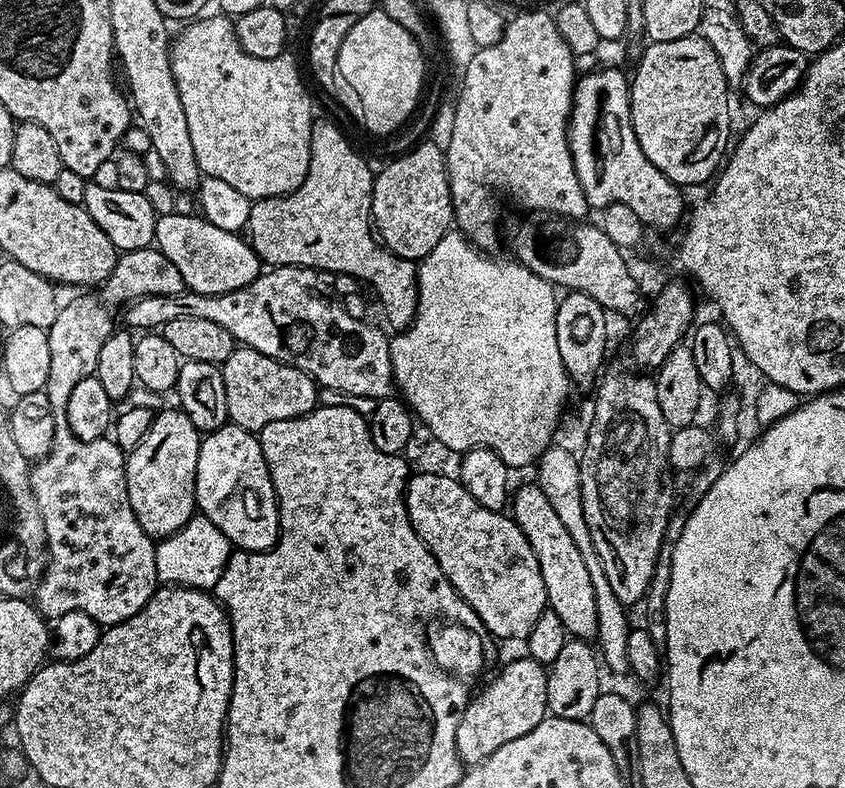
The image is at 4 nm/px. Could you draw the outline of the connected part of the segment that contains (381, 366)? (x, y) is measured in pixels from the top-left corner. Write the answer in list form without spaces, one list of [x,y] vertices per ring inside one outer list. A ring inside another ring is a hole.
[[[269,267],[267,270],[261,271],[259,276],[254,278],[254,282],[250,282],[246,286],[242,286],[238,290],[230,290],[228,293],[220,294],[202,294],[185,290],[178,294],[154,294],[153,296],[143,296],[141,300],[134,300],[131,304],[123,309],[124,320],[129,329],[144,328],[140,330],[160,330],[163,329],[166,322],[174,322],[174,318],[206,318],[210,322],[215,322],[217,326],[222,326],[222,330],[232,335],[232,339],[237,345],[245,348],[253,348],[262,354],[266,354],[270,358],[274,358],[283,364],[294,366],[298,370],[302,370],[307,376],[312,377],[321,389],[329,388],[332,392],[341,392],[341,397],[352,398],[348,396],[357,396],[360,400],[368,400],[367,402],[375,402],[377,400],[389,399],[397,391],[396,382],[392,378],[392,363],[390,362],[390,336],[383,327],[379,328],[376,324],[371,324],[368,320],[363,320],[358,313],[352,309],[352,303],[355,302],[356,296],[351,292],[352,287],[357,287],[358,281],[353,276],[337,276],[334,272],[315,272],[313,268],[277,268]],[[312,288],[336,288],[332,292],[332,296],[323,296],[320,292],[315,292]]]

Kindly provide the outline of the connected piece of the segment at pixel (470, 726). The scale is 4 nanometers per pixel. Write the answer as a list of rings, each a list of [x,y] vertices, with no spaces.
[[[521,654],[517,660],[510,661],[481,692],[479,689],[469,699],[462,722],[458,722],[456,735],[456,752],[465,765],[481,764],[494,754],[494,750],[498,750],[498,746],[506,746],[506,742],[514,742],[514,738],[530,734],[534,726],[546,719],[549,715],[548,673],[545,665],[527,654]]]

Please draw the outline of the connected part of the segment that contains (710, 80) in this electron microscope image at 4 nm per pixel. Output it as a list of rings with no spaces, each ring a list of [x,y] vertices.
[[[699,34],[674,38],[674,42],[651,42],[647,47],[648,49],[641,54],[640,61],[636,64],[636,73],[631,73],[628,93],[632,125],[634,134],[638,138],[638,146],[642,146],[642,154],[646,154],[646,158],[650,158],[650,162],[654,162],[654,166],[658,166],[658,170],[662,170],[662,174],[666,174],[666,178],[670,178],[675,184],[687,186],[687,184],[706,183],[705,185],[707,185],[717,175],[718,169],[729,151],[728,135],[732,132],[732,116],[728,113],[730,85],[726,82],[726,74],[722,74],[722,62],[718,62],[718,54],[714,54],[710,42],[706,42]]]

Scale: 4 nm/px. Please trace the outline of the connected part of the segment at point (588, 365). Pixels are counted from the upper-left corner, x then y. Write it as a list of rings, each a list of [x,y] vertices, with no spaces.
[[[581,292],[565,293],[556,305],[555,333],[558,341],[558,354],[563,368],[567,370],[569,381],[588,393],[593,389],[601,370],[608,342],[608,314],[601,305]]]

